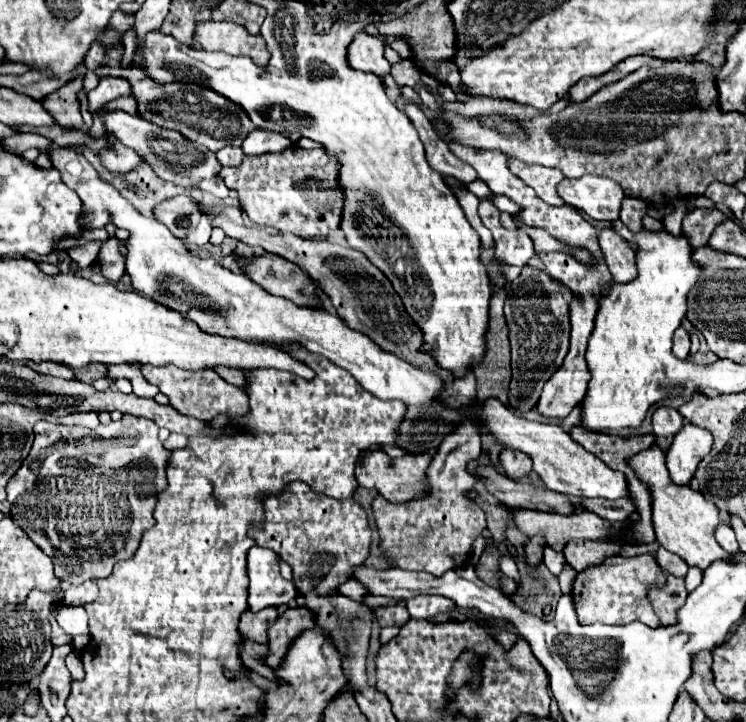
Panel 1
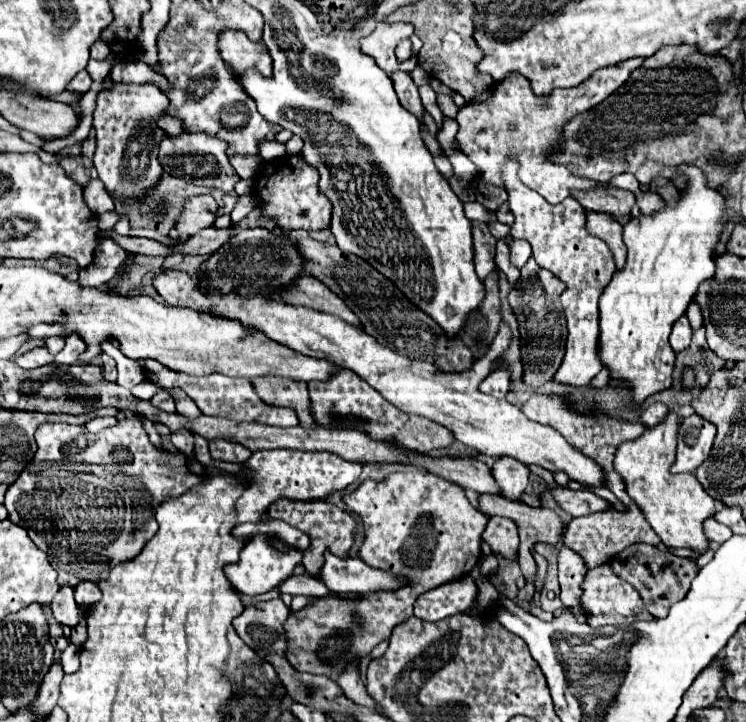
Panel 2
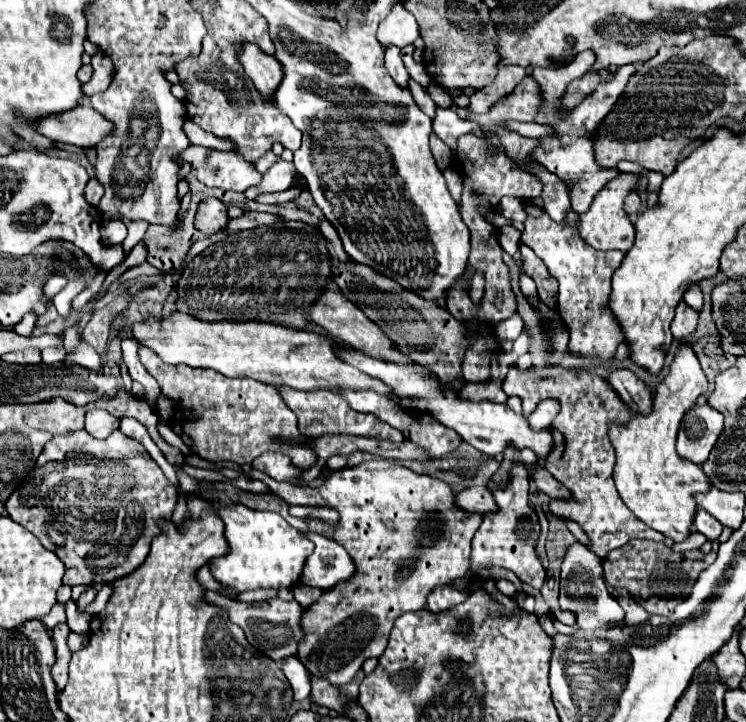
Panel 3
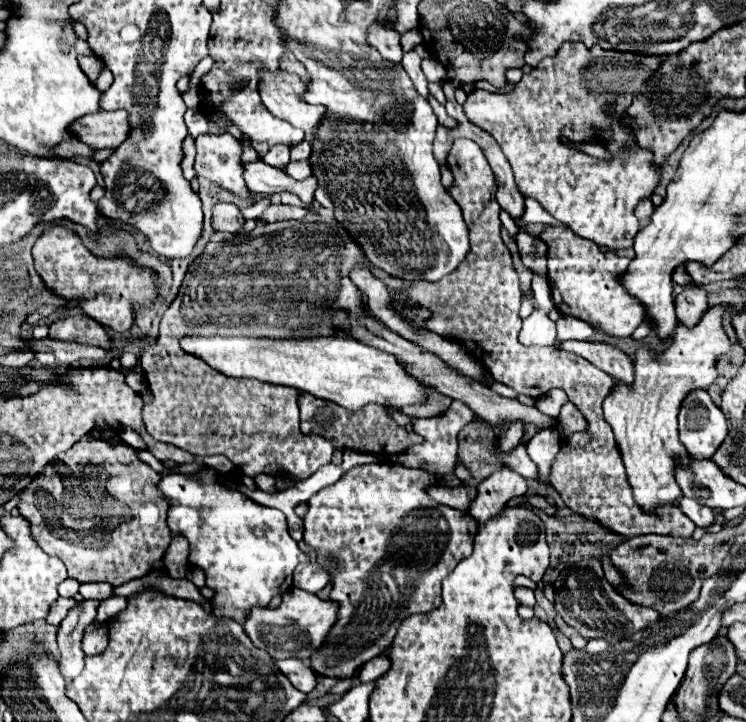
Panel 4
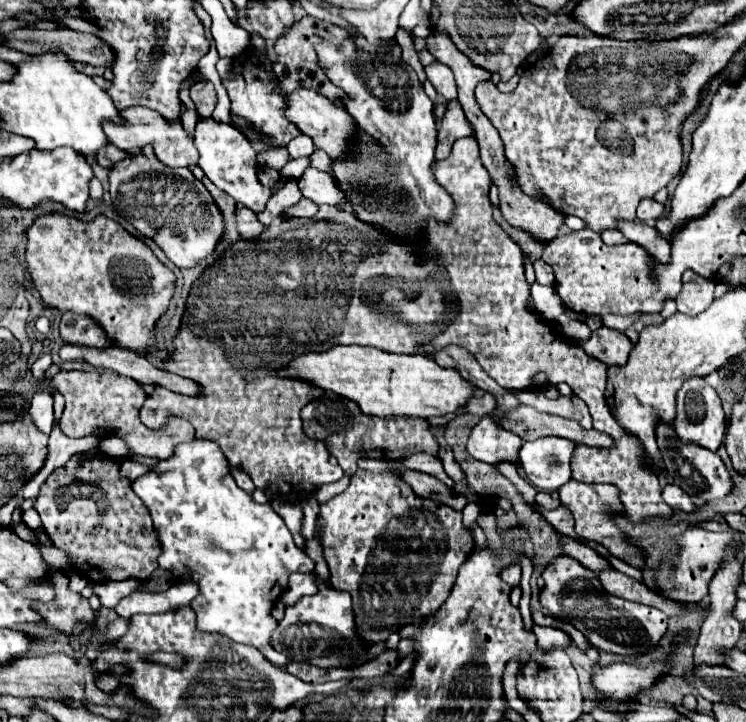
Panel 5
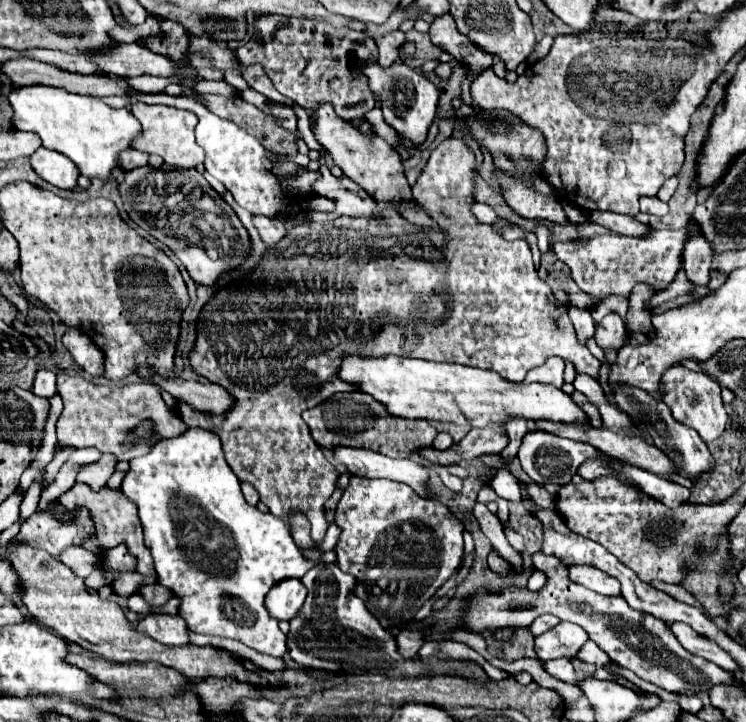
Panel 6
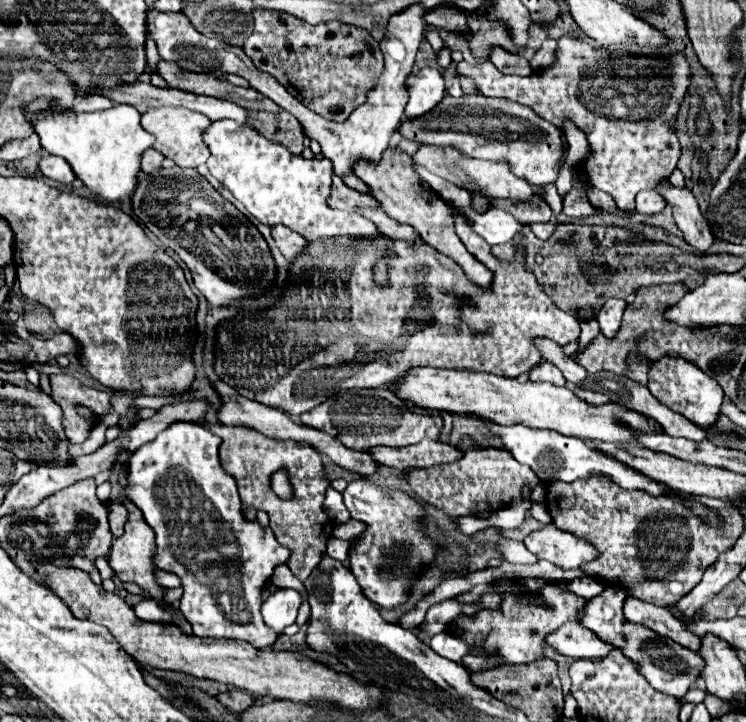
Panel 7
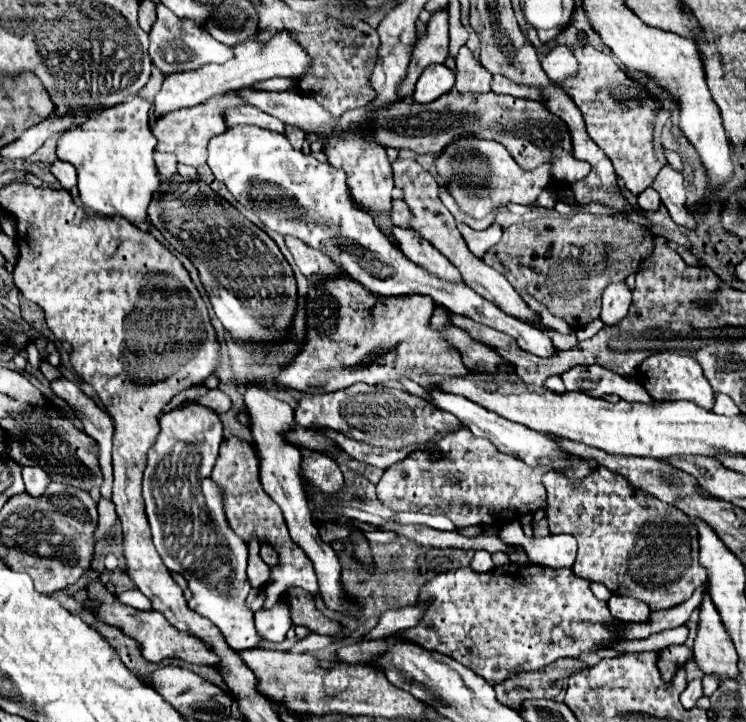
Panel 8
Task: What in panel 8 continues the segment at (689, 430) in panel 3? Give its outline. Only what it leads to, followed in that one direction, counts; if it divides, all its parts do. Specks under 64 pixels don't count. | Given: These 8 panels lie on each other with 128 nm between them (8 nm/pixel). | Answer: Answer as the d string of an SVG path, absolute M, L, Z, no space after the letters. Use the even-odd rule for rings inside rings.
M676 352L654 354L648 360L644 360L644 364L640 364L636 380L640 380L640 384L644 384L644 388L648 388L648 394L660 402L690 400L690 402L700 404L704 410L712 410L712 406L716 402L714 388L704 378L700 364L696 364L696 360L692 360L692 356L684 356L684 354L676 354Z

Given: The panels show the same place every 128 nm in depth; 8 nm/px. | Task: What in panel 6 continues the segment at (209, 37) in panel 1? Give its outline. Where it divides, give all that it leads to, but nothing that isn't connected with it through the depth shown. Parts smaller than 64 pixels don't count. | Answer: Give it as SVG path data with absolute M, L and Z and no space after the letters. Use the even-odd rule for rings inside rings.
M320 102L318 110L314 112L314 118L316 118L316 124L314 124L312 132L314 132L316 140L332 156L334 164L338 164L342 168L344 176L356 180L366 192L370 192L370 196L374 196L376 202L380 202L380 204L392 204L394 202L396 206L400 206L400 212L404 216L408 216L408 220L416 220L416 224L424 224L424 226L432 228L432 220L428 220L428 216L424 216L422 208L406 210L402 206L402 200L410 200L410 186L408 186L406 176L404 176L402 160L400 160L398 152L388 142L384 142L380 136L368 138L368 136L360 134L352 122L342 120L334 112L330 102Z

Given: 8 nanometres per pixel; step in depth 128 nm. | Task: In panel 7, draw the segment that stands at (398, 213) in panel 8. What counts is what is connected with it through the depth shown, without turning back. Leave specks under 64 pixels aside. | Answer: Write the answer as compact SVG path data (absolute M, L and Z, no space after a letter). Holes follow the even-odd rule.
M335 173L332 175L332 194L330 194L330 206L336 210L358 210L358 206L364 208L380 208L380 204L376 204L376 200L372 200L372 196L368 194L360 194L352 188L348 188Z

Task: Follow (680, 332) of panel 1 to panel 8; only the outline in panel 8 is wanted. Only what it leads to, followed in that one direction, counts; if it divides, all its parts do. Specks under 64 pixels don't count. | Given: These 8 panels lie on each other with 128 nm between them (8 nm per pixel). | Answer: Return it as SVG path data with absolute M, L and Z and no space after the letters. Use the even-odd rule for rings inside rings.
M664 166L658 172L656 180L652 182L652 188L660 194L662 204L668 208L672 220L678 226L682 226L686 230L696 230L698 222L686 204L686 190L684 190L680 172L676 172L672 166Z

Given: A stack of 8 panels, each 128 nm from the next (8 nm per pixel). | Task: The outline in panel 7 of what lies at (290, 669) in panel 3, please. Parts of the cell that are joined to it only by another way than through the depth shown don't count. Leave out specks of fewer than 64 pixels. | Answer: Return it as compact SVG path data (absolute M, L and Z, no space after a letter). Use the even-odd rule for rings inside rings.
M176 422L172 424L168 430L160 432L152 442L144 444L142 448L138 448L132 456L130 456L130 462L128 462L128 488L126 488L126 498L136 506L140 508L146 524L154 530L154 536L156 536L156 552L154 552L154 562L160 570L166 570L166 572L174 572L178 578L180 578L180 584L182 584L182 598L180 598L180 610L182 614L186 616L186 620L192 624L192 630L196 636L200 638L236 638L236 640L244 640L248 644L252 644L254 648L268 648L268 646L274 646L278 642L278 632L274 632L272 628L268 628L262 620L262 614L260 614L260 606L262 606L262 586L270 580L274 568L278 564L286 564L288 558L290 558L290 550L286 546L282 546L270 528L262 528L258 524L258 520L248 520L244 516L244 508L242 508L242 502L240 502L240 494L238 494L238 488L236 488L236 480L232 480L232 476L228 472L222 470L220 466L220 460L218 460L218 446L220 446L220 438L214 436L210 430L206 428L200 428L198 424L192 424L192 422ZM330 537L327 542L326 553L334 560L344 562L348 558L348 548L352 546L352 542L346 540Z

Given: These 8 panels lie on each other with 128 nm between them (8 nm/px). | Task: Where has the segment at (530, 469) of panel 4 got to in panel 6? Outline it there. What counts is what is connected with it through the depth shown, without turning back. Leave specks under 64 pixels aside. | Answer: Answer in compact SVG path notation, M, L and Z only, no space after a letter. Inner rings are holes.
M490 424L488 428L472 428L458 444L440 452L434 448L424 448L418 452L422 460L436 462L442 466L458 464L462 460L472 460L482 454L498 454L508 446L508 434L504 426Z

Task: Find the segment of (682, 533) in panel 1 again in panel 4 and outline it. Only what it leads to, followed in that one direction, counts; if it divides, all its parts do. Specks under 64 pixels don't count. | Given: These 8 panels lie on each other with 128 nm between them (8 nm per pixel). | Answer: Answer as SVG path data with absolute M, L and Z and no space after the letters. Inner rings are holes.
M726 308L708 310L694 328L678 324L670 346L660 358L654 358L646 346L640 348L634 362L634 384L616 384L614 392L604 400L604 418L620 448L634 502L646 514L656 514L662 506L678 506L678 498L682 498L674 470L676 466L688 468L690 458L678 440L678 412L688 392L696 388L708 390L712 386L718 376L714 366L716 356L730 350L730 340L722 328L724 312Z

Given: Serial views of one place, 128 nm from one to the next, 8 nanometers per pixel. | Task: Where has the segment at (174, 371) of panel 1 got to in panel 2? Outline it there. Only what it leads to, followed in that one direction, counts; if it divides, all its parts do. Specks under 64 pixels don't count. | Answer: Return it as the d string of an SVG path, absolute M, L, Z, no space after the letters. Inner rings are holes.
M146 360L144 370L152 382L160 382L160 386L166 390L182 388L196 402L196 406L200 408L202 414L222 416L222 418L230 418L236 422L262 422L262 424L272 424L272 426L296 426L298 424L298 416L292 408L280 408L280 406L270 406L270 404L262 402L260 396L256 396L250 380L246 378L231 378L220 376L220 374L194 378L188 374L172 372L172 370L164 368L162 364L156 364L156 360Z

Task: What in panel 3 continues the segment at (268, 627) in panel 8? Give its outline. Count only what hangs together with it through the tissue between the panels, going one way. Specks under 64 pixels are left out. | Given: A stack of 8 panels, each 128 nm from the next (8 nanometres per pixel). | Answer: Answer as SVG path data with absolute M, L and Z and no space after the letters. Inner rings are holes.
M306 534L314 542L314 552L306 560L300 582L320 590L330 590L340 582L348 582L356 574L350 554L334 540L320 534Z

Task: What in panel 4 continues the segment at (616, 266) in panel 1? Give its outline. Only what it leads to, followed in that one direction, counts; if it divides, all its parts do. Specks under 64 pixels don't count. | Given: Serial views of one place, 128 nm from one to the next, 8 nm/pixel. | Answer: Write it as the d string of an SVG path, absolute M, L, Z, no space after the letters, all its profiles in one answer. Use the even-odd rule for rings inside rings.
M574 42L562 44L556 56L544 58L538 68L523 74L520 82L510 92L472 90L468 94L468 100L464 102L464 114L472 124L486 130L502 146L522 196L538 200L544 206L544 210L552 214L558 222L566 224L574 234L596 242L598 246L604 246L608 250L632 248L634 236L640 230L640 222L634 216L634 208L642 198L652 196L662 168L650 164L652 154L648 150L642 150L634 142L630 142L632 130L626 126L626 108L632 102L632 94L624 88L624 84L630 78L630 68L622 62L592 60L590 50L584 54L580 48L582 46ZM608 104L616 110L614 118L604 114L604 106ZM560 136L566 136L576 142L594 138L600 138L602 142L608 140L610 144L606 146L614 154L614 158L610 162L592 158L568 144L562 144Z

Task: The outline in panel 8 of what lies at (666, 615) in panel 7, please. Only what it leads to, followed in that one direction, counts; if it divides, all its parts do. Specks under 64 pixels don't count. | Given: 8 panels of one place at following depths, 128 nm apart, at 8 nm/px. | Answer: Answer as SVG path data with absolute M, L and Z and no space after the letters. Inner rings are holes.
M612 596L608 600L608 608L618 622L624 624L644 624L650 622L650 606L642 600L630 596Z

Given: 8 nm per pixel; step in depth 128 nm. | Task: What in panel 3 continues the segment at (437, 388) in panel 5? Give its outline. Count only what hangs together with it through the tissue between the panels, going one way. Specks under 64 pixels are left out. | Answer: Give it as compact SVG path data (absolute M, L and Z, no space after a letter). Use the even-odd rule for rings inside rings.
M172 312L170 316L146 316L142 322L134 322L132 324L132 336L146 348L154 350L162 362L170 364L170 366L178 366L178 364L186 364L190 368L212 368L228 378L252 378L270 386L290 386L296 390L314 390L314 388L368 388L374 392L380 392L382 396L392 398L392 392L388 392L388 386L356 368L352 368L350 364L344 364L334 352L332 352L332 344L318 334L310 334L306 330L296 330L296 328L286 328L286 326L276 326L276 324L268 324L268 322L258 322L258 320L214 320L214 322L206 322L206 320L198 320L190 314L182 314L182 312Z

